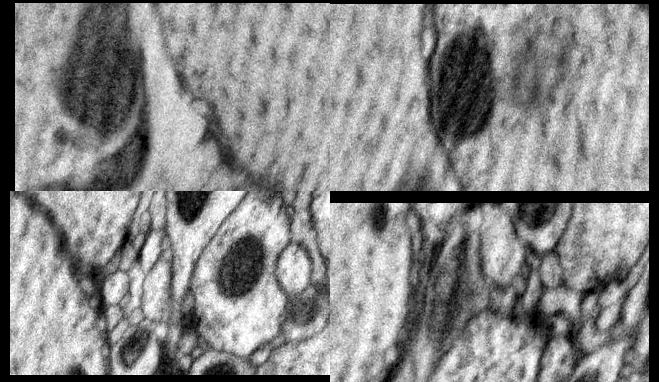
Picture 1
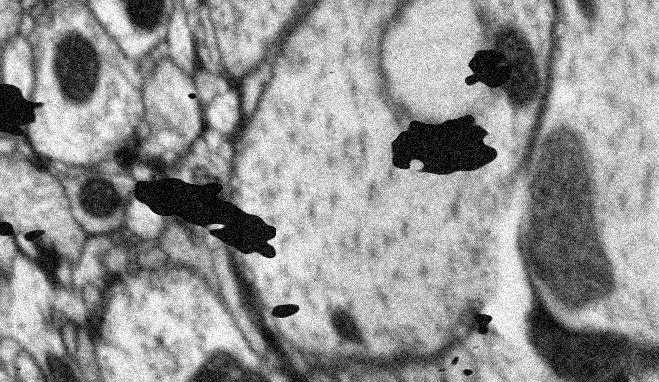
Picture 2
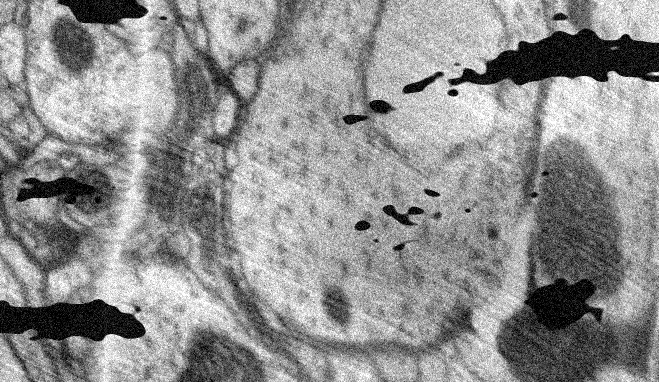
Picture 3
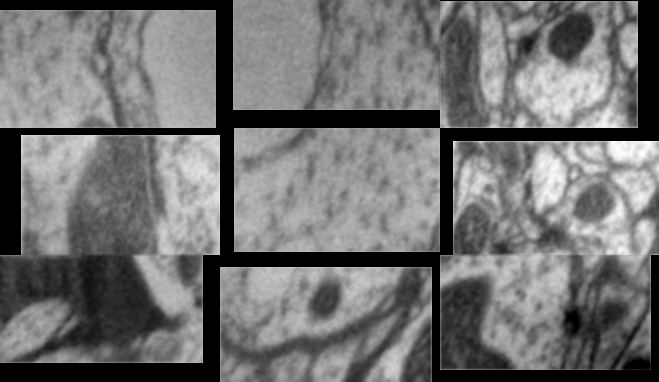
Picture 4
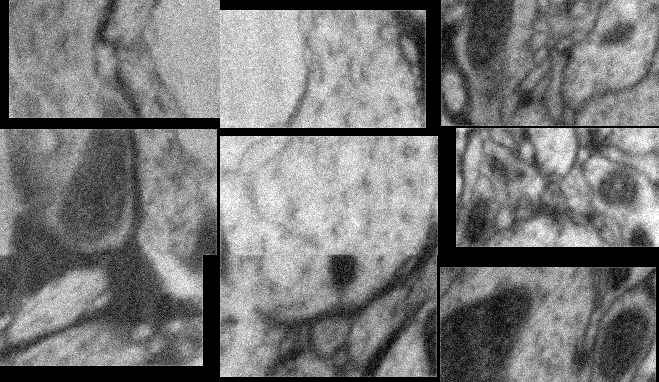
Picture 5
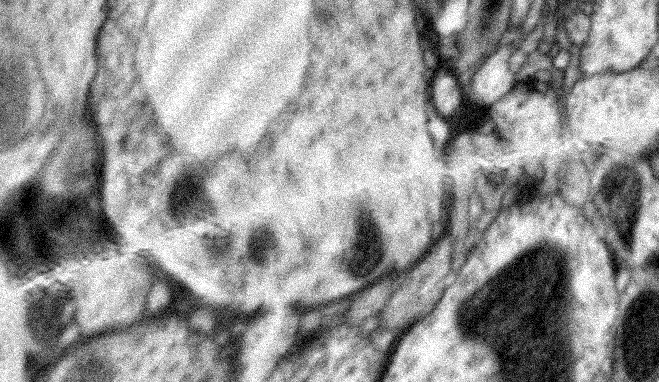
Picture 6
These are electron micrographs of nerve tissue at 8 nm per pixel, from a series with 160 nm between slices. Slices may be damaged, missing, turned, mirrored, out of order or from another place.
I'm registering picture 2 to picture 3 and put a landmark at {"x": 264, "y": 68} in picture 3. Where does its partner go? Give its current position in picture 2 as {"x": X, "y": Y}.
{"x": 263, "y": 54}

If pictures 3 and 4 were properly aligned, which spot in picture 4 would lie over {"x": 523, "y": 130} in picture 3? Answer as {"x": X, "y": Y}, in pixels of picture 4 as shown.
{"x": 131, "y": 123}

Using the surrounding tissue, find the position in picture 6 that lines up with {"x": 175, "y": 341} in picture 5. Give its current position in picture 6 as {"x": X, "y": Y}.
{"x": 207, "y": 359}

